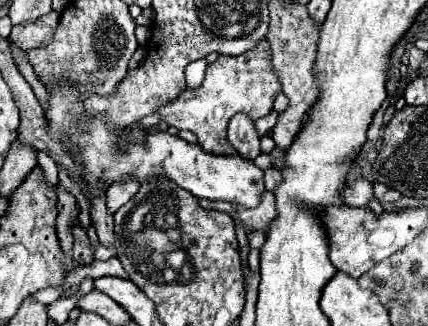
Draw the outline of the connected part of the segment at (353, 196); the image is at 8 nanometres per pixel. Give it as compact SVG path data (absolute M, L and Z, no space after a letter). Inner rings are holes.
M346 182L340 194L346 206L358 206L358 208L366 208L368 202L374 198L370 182Z

